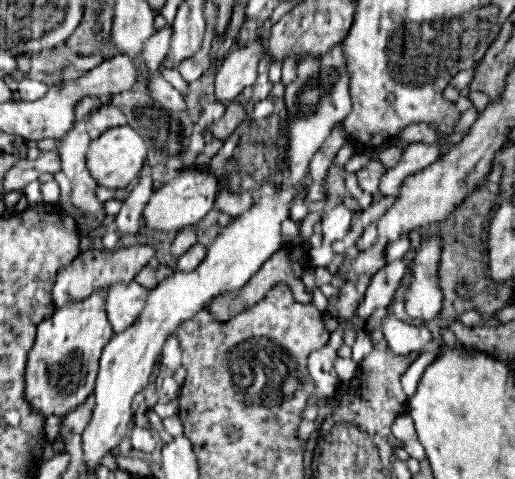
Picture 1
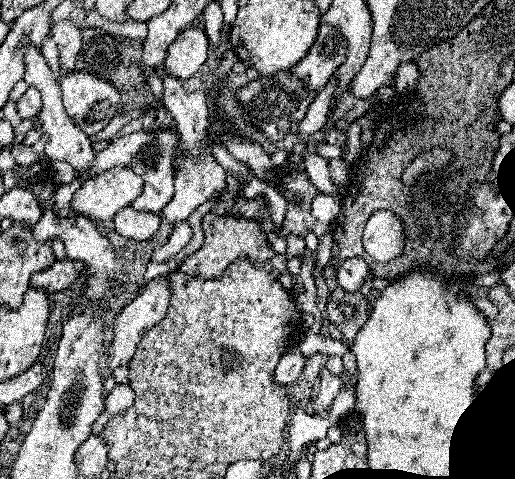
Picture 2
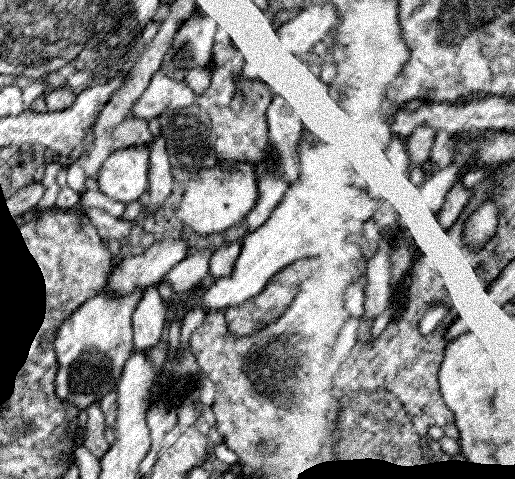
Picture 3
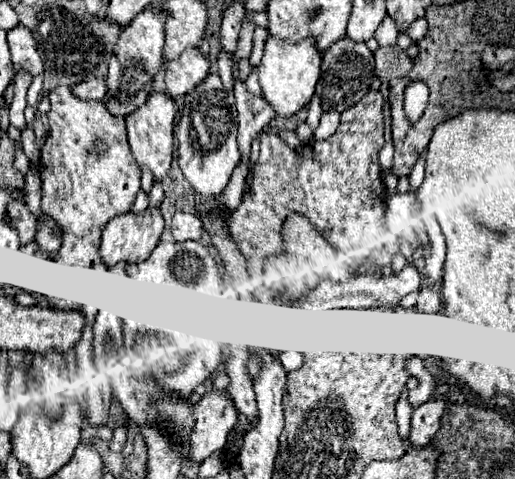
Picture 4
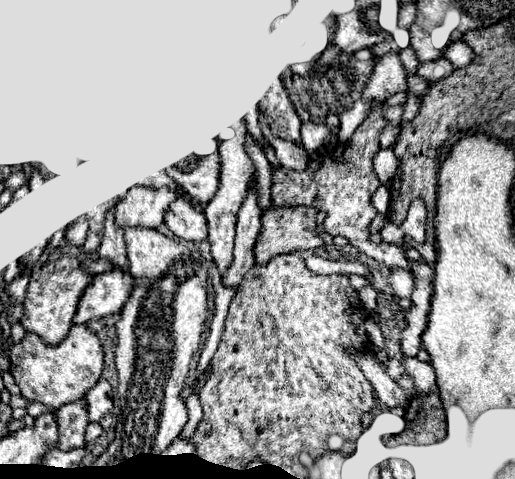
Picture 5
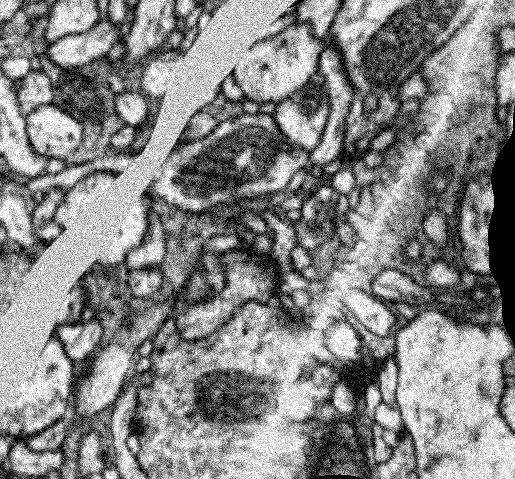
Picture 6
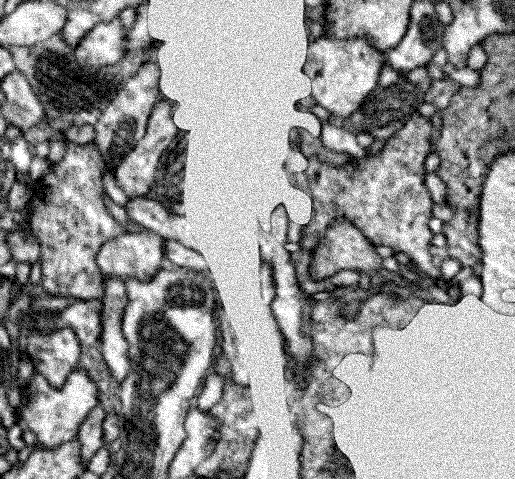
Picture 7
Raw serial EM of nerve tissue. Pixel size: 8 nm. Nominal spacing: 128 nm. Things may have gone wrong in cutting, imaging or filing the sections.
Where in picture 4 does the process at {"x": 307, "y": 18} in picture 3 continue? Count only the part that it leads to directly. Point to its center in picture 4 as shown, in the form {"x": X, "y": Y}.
{"x": 182, "y": 76}

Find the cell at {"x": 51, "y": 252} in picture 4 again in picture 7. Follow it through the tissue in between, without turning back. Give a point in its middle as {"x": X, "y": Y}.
{"x": 24, "y": 249}

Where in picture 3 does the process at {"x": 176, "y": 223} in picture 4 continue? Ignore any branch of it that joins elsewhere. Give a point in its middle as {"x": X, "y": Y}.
{"x": 222, "y": 262}

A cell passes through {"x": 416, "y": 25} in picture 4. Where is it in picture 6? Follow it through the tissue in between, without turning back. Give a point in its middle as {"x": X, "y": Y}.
{"x": 416, "y": 88}

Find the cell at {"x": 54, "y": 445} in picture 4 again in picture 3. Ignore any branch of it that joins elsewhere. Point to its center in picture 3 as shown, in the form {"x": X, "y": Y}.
{"x": 92, "y": 345}

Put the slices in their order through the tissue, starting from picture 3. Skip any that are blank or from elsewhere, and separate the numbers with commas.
3, 1, 6, 2, 5, 7, 4

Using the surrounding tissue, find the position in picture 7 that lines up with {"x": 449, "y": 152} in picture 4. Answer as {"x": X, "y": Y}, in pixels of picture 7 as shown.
{"x": 503, "y": 178}

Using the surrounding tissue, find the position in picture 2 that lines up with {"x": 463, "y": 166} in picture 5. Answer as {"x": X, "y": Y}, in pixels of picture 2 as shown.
{"x": 425, "y": 193}

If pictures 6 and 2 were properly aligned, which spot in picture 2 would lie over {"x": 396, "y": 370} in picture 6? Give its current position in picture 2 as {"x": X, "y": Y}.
{"x": 355, "y": 370}

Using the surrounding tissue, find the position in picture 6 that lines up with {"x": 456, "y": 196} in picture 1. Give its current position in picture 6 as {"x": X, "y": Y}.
{"x": 427, "y": 190}

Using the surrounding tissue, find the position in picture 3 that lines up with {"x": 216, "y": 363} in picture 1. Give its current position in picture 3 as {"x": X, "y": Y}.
{"x": 247, "y": 371}

